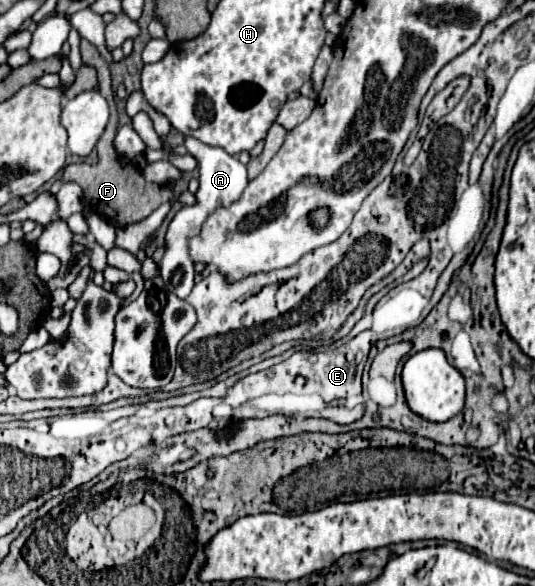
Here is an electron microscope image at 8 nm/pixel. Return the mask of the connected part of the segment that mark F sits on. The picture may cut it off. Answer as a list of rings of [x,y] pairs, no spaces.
[[[82,40],[80,52],[82,52],[82,62],[90,64],[90,66],[94,66],[98,70],[98,90],[100,90],[100,94],[110,104],[110,122],[108,122],[108,126],[106,126],[106,130],[100,136],[100,142],[96,146],[96,150],[98,150],[98,164],[96,166],[90,166],[86,162],[68,164],[64,168],[64,172],[62,172],[62,182],[76,182],[76,184],[80,184],[82,190],[84,190],[86,204],[90,206],[90,210],[106,216],[116,226],[128,226],[128,224],[134,224],[134,222],[140,222],[140,220],[148,218],[160,204],[168,202],[174,196],[174,192],[168,186],[148,182],[130,162],[126,162],[122,156],[116,154],[112,140],[114,140],[116,128],[118,128],[118,114],[116,114],[114,92],[112,92],[112,86],[110,86],[108,64],[106,64],[106,60],[98,54],[98,50],[88,40]]]

